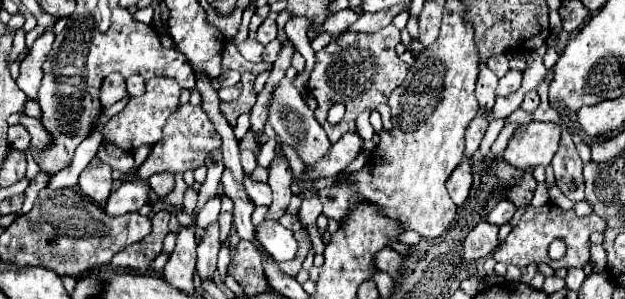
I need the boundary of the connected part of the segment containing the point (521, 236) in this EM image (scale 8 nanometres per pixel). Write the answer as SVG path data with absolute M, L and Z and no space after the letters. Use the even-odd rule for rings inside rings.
M546 203L542 207L532 207L530 205L524 211L524 215L520 217L520 223L506 237L506 241L502 241L496 247L494 259L502 261L506 265L516 265L520 269L528 267L530 263L538 263L538 265L546 263L546 265L550 265L554 269L558 269L558 267L568 267L568 269L570 267L580 267L582 269L588 263L588 259L590 259L590 235L594 231L604 231L604 229L606 229L606 221L602 217L598 217L596 213L588 215L588 217L578 217L574 213L574 209L564 211L558 205L554 205L554 203ZM556 237L562 237L568 243L568 253L560 261L552 261L548 257L548 245Z

